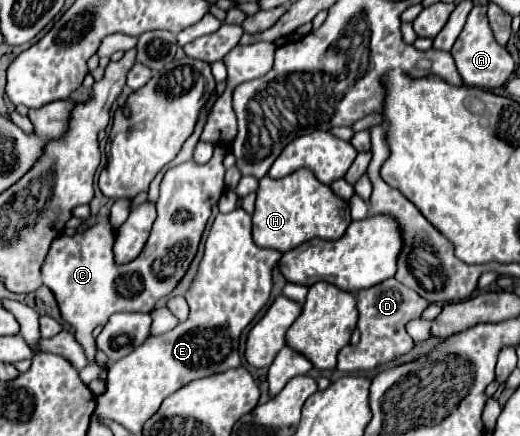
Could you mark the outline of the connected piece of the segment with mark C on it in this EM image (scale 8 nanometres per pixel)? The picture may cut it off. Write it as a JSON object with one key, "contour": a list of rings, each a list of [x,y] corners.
{"contour":[[[254,43],[254,45],[238,45],[234,51],[228,53],[228,85],[226,91],[214,103],[212,111],[208,113],[208,121],[202,131],[202,139],[214,143],[216,153],[206,165],[186,161],[176,167],[170,167],[164,173],[159,199],[156,202],[156,221],[139,257],[122,267],[114,263],[114,255],[112,255],[114,231],[110,223],[98,223],[84,233],[76,233],[74,237],[60,235],[52,243],[46,263],[42,267],[44,285],[54,291],[62,311],[62,319],[76,329],[76,339],[86,349],[90,363],[96,361],[96,343],[92,336],[94,327],[106,323],[110,315],[120,311],[150,313],[158,303],[158,299],[166,297],[182,279],[182,275],[188,271],[188,265],[196,255],[212,207],[214,203],[218,203],[224,191],[222,159],[226,155],[226,145],[236,135],[236,113],[232,109],[232,91],[236,85],[244,81],[262,77],[274,63],[274,51],[276,47],[272,43]]]}

